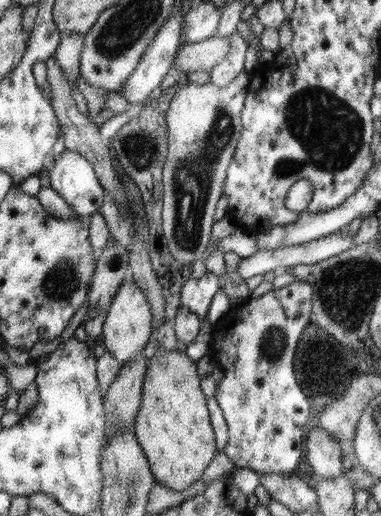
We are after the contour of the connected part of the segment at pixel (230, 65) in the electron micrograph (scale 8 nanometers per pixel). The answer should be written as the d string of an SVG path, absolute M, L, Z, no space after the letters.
M237 31L230 35L230 51L223 57L223 60L208 71L205 80L213 83L216 87L224 87L234 81L234 78L244 72L244 57L249 45L244 42Z

